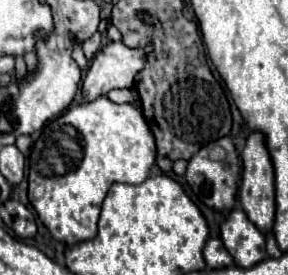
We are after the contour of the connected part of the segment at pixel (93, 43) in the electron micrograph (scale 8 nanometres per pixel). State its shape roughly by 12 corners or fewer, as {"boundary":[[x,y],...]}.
{"boundary":[[101,20],[97,32],[82,45],[90,61],[99,51],[107,21]]}

